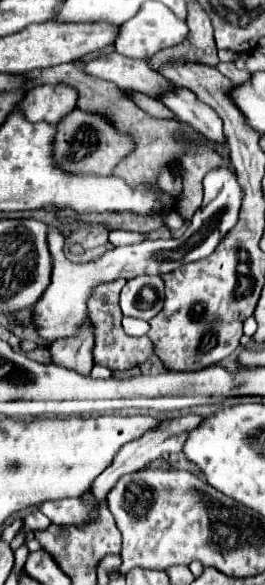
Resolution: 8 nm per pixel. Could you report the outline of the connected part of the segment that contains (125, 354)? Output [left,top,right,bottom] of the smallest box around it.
[87,279,153,371]

